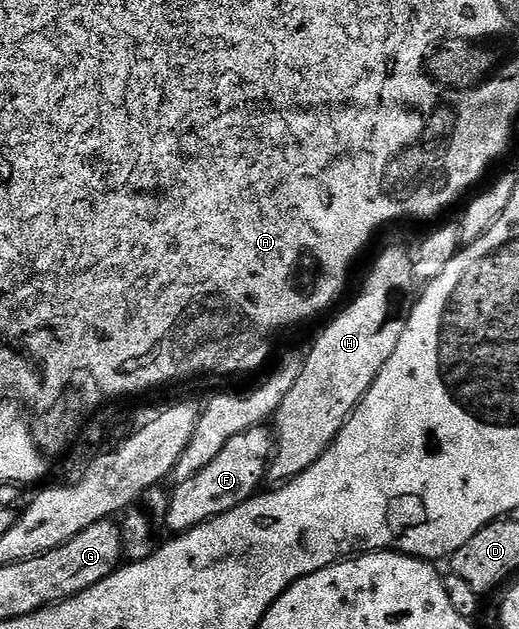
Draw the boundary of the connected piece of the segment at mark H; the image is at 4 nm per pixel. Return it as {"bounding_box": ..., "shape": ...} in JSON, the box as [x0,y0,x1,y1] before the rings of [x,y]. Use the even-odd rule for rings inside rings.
{"bounding_box":[269,246,417,484],"shape":[[[391,246],[388,250],[383,250],[379,254],[379,259],[371,266],[371,271],[367,274],[367,279],[363,282],[363,287],[359,290],[359,295],[356,296],[355,302],[351,302],[327,327],[323,330],[323,335],[315,342],[315,347],[311,351],[306,351],[303,367],[301,368],[301,376],[297,376],[297,384],[293,384],[293,388],[289,391],[289,396],[285,396],[285,401],[281,403],[281,408],[275,413],[273,419],[273,433],[275,436],[275,453],[269,463],[269,474],[273,479],[276,478],[276,483],[282,484],[290,482],[296,478],[301,472],[305,472],[305,468],[309,468],[316,462],[324,452],[326,452],[333,443],[335,437],[341,432],[341,428],[347,422],[347,417],[356,410],[359,406],[359,401],[362,400],[369,392],[369,388],[373,384],[373,380],[377,380],[377,376],[381,372],[381,368],[385,368],[385,360],[389,360],[389,356],[393,356],[393,352],[397,349],[397,340],[401,340],[401,332],[405,332],[405,324],[407,323],[407,315],[409,313],[409,303],[412,301],[413,293],[411,289],[417,286],[415,277],[415,268],[413,266],[412,251],[406,250],[403,246]]]}

